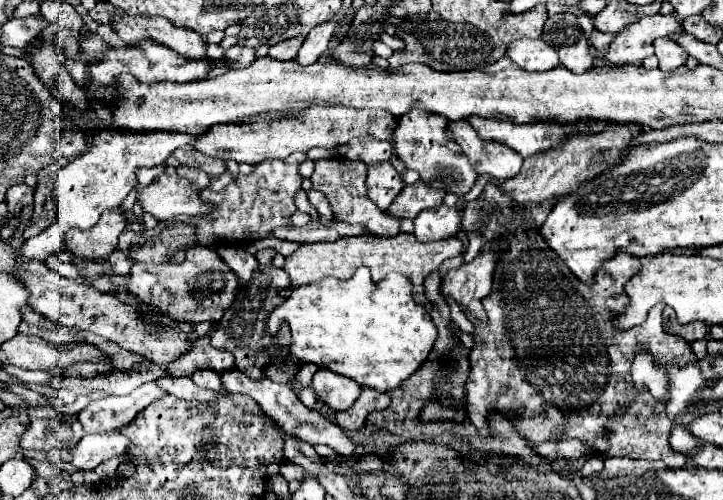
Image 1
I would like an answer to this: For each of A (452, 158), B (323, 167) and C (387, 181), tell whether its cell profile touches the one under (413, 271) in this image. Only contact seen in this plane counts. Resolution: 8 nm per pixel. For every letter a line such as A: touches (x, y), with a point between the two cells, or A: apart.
A: apart
B: touches (383, 236)
C: apart

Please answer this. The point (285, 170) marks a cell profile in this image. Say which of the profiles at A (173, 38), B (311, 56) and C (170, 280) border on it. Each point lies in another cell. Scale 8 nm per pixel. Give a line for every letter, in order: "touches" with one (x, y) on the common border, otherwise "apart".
A: apart
B: apart
C: touches (194, 238)

